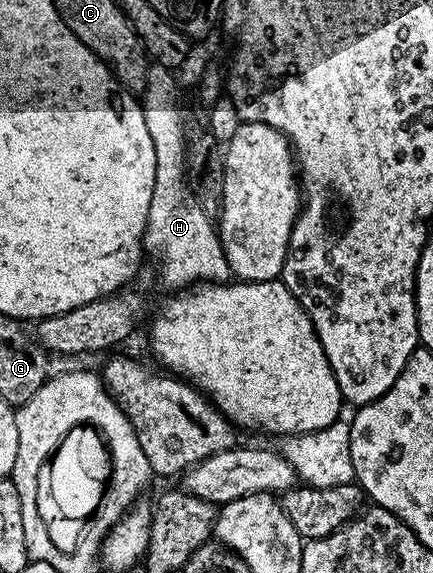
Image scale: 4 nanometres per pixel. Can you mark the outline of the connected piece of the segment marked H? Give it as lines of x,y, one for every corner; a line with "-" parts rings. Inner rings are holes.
151,64
141,100
146,129
154,144
156,165
144,248
160,251
162,281
166,288
172,289
168,291
179,291
191,284
224,283
231,278
231,269
215,222
194,199
190,199
184,164
186,133
180,119
174,77
175,74
164,65

